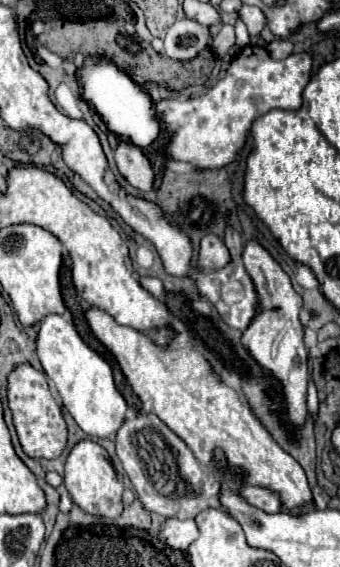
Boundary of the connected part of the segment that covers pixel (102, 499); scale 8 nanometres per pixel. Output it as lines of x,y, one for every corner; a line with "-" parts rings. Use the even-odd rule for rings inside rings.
83,440
71,450
65,462
65,488
71,494
73,502
87,514
119,518
123,512
123,482
119,482
117,472
107,456
107,450
91,440

